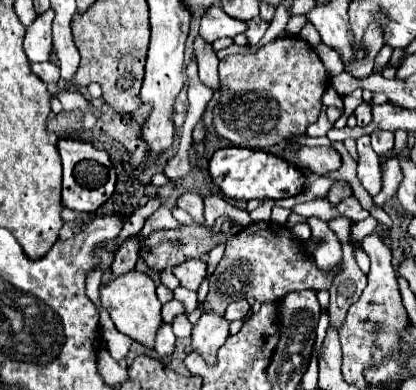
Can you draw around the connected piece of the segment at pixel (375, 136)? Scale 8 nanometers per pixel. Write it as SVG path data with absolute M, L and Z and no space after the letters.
M376 130L370 136L372 136L372 148L378 154L384 154L384 152L394 148L394 132L390 132L390 130Z

